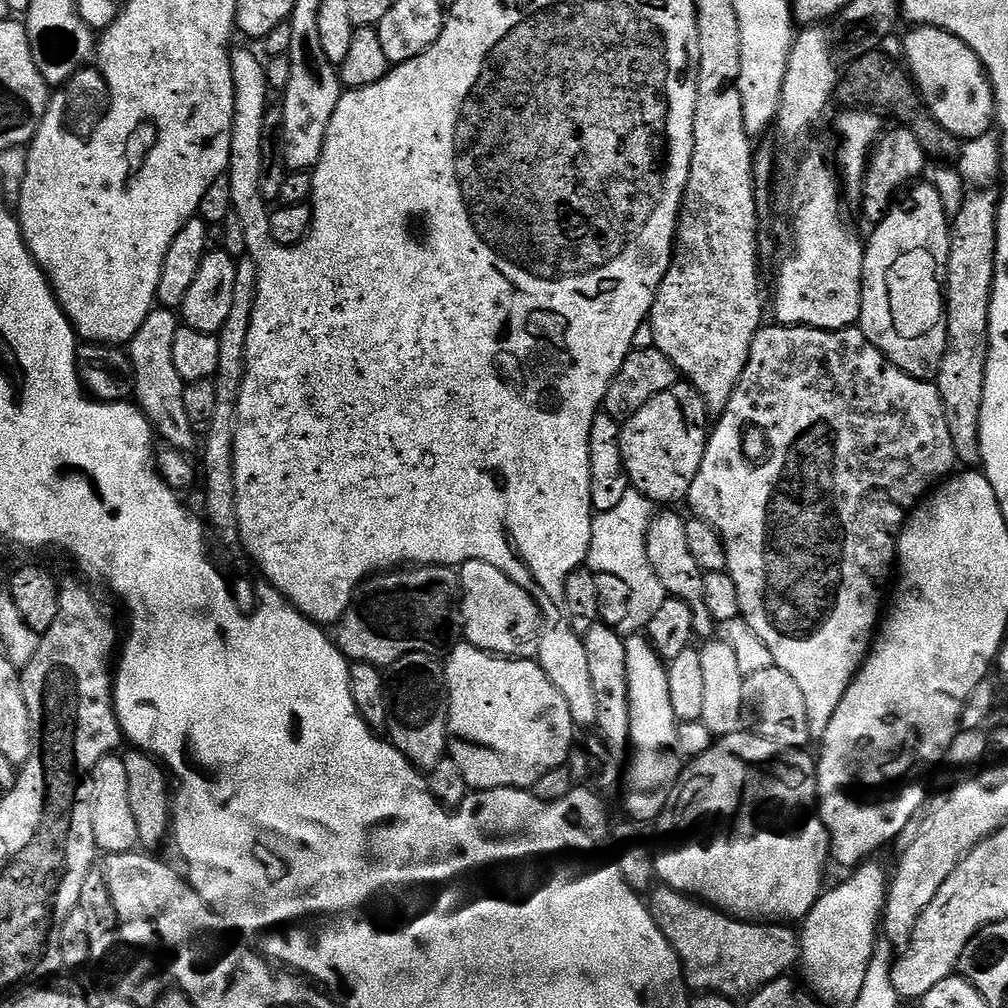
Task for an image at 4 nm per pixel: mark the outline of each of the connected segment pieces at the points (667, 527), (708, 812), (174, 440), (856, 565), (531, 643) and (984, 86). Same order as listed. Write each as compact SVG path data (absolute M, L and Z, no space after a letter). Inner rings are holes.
M660 510L653 515L646 534L646 558L650 558L650 566L662 582L665 593L677 600L685 600L692 609L692 626L697 637L708 638L713 635L714 621L706 610L706 602L702 594L704 572L694 562L694 554L690 554L690 542L686 542L686 520L676 510Z
M747 730L731 732L728 736L719 737L712 747L706 749L700 756L687 761L683 765L680 779L668 796L668 805L658 817L660 836L664 839L664 849L655 853L656 874L661 885L682 892L713 908L734 916L745 922L800 922L807 916L809 910L816 905L822 895L820 883L824 880L824 867L830 864L830 841L828 832L820 821L816 791L816 760L808 757L809 753L795 748L782 748L772 740L761 736L753 736Z
M153 307L152 313L138 326L138 334L127 345L128 359L134 366L136 375L135 403L152 424L152 431L160 436L169 448L177 448L185 454L198 444L198 433L190 426L190 418L186 418L186 406L182 403L184 379L174 366L174 334L182 326L182 320L173 309Z
M761 327L756 333L750 346L746 370L742 370L742 378L738 378L738 386L734 386L734 394L730 394L726 410L719 413L717 420L720 421L717 424L715 421L714 427L709 431L706 454L702 458L702 466L698 466L694 486L690 486L686 504L687 507L692 507L691 515L695 519L705 520L720 535L724 544L726 571L738 590L742 620L748 623L749 630L764 643L765 650L772 655L771 663L790 674L794 682L798 682L798 690L802 690L806 698L806 718L810 734L813 738L822 738L826 734L826 726L830 726L830 718L834 718L834 710L838 710L838 702L842 702L846 690L860 671L860 666L874 643L874 633L882 620L880 603L884 600L884 587L888 584L888 575L891 572L893 575L894 565L897 563L896 546L900 539L900 530L912 509L941 481L953 475L952 467L957 467L958 461L954 442L950 442L950 429L946 426L946 410L942 406L942 398L935 383L916 380L894 366L868 341L859 327L833 332L821 328L768 327ZM744 424L753 424L764 431L764 436L772 447L764 464L748 464L744 457Z
M468 560L459 565L460 610L463 639L483 652L513 660L530 660L537 655L542 617L540 607L522 586L518 586L502 570L490 562Z
M916 26L908 31L912 32L904 36L903 63L930 115L961 142L993 131L996 101L992 98L992 82L974 50L941 28Z

